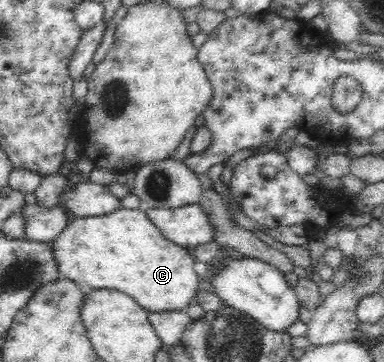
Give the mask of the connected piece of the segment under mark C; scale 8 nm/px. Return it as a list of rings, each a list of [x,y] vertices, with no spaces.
[[[121,206],[119,209],[102,216],[93,217],[74,217],[71,218],[69,223],[65,226],[65,229],[60,233],[59,237],[53,240],[52,256],[55,258],[58,270],[63,278],[67,278],[74,281],[76,284],[82,286],[86,290],[95,288],[109,288],[127,294],[132,297],[143,309],[149,312],[162,312],[162,311],[186,311],[190,303],[194,303],[198,287],[200,286],[200,277],[193,270],[193,265],[196,262],[194,257],[187,252],[187,248],[181,248],[181,246],[165,239],[161,236],[160,231],[156,228],[156,225],[147,217],[145,208],[127,209]]]

